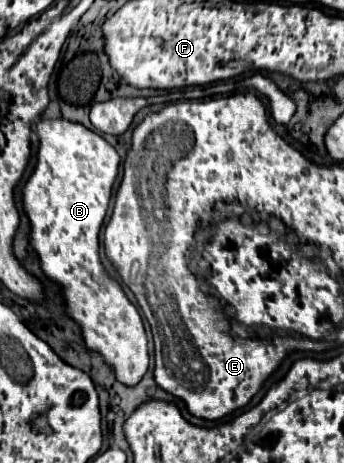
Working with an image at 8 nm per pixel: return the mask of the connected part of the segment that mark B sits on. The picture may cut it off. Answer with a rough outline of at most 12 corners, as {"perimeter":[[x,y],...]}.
{"perimeter":[[36,123],[28,243],[88,351],[122,385],[148,371],[138,309],[100,263],[120,157]]}

